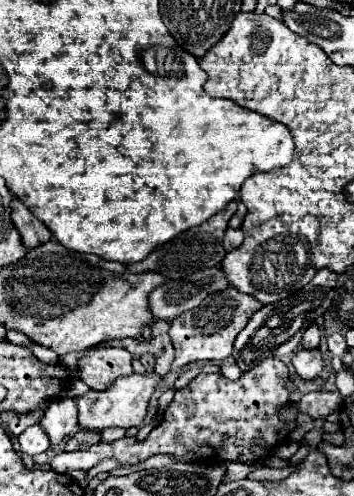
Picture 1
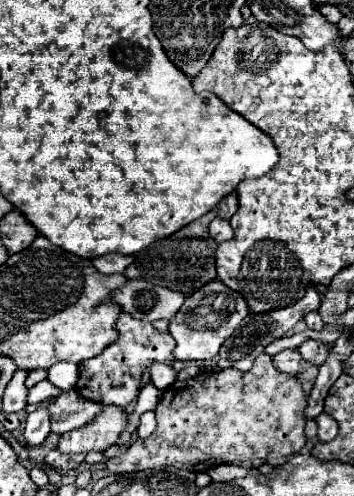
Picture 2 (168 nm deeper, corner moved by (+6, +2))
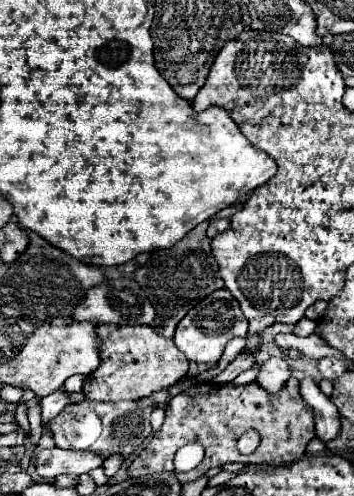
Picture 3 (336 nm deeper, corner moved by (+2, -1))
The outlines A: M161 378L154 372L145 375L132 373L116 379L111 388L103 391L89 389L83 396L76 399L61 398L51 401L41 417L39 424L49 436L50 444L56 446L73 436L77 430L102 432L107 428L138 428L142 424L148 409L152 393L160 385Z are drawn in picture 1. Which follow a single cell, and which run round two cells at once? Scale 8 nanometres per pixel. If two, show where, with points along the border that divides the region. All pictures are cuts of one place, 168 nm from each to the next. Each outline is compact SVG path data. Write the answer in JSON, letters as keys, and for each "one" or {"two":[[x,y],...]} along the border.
{"A":{"two":[[75,399],[74,403],[78,410],[78,429]]}}

